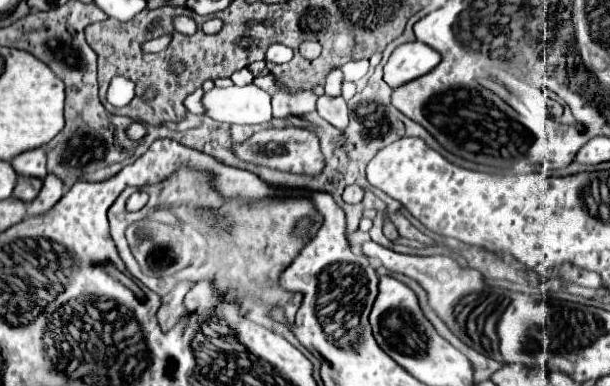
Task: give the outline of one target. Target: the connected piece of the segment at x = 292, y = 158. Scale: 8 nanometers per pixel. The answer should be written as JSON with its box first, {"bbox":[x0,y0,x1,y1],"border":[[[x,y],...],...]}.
{"bbox":[232,126,326,176],"border":[[[292,126],[266,128],[266,130],[260,130],[260,132],[252,134],[246,142],[234,142],[232,152],[244,162],[250,162],[250,164],[256,164],[256,166],[266,166],[266,168],[272,168],[272,170],[290,172],[290,174],[318,176],[318,174],[322,174],[322,170],[326,166],[324,156],[320,152],[320,140],[308,128],[292,128]]]}

